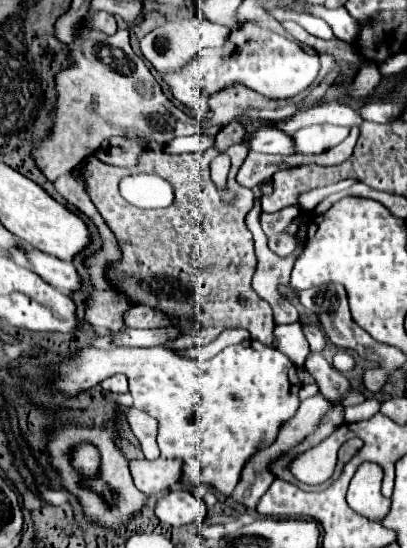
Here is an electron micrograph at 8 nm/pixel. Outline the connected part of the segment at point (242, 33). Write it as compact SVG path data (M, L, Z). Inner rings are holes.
M247 24L231 32L225 46L203 48L187 66L175 72L159 72L159 76L169 86L173 98L189 108L199 122L205 122L205 116L209 114L209 98L235 82L241 82L267 98L293 98L313 84L319 68L319 54L307 54L301 44L285 42L285 36L257 24Z

